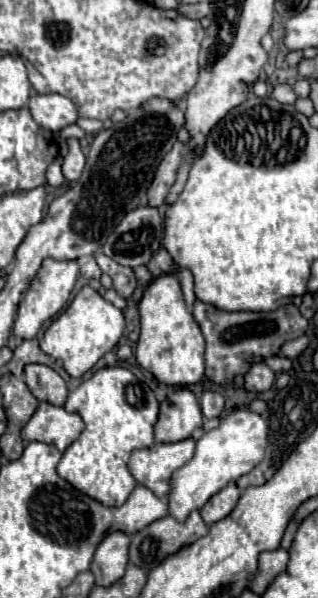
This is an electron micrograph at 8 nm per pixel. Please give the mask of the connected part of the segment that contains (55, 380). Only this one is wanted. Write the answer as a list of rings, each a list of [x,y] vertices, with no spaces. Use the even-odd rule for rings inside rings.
[[[25,365],[25,383],[39,401],[63,405],[67,399],[65,381],[47,365]]]

